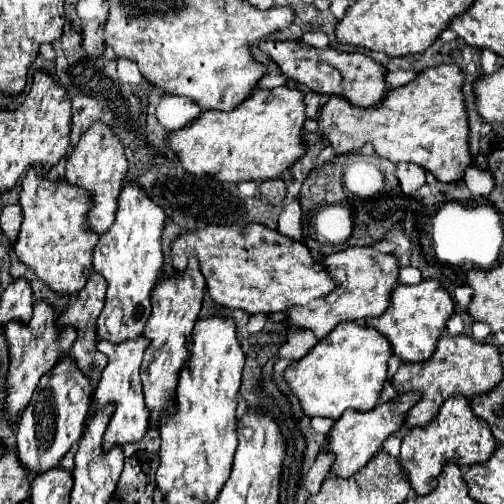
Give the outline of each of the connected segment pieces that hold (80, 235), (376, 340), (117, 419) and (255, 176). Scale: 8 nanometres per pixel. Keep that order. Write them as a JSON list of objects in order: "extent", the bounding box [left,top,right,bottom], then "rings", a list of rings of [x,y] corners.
[{"extent":[13,168,97,296],"rings":[[[35,168],[29,170],[21,182],[19,204],[23,208],[23,224],[13,250],[17,258],[59,296],[77,294],[93,266],[91,252],[97,244],[97,236],[85,226],[85,214],[91,208],[89,202],[91,198],[85,190],[67,182],[53,182]]]},{"extent":[285,322,391,420],"rings":[[[343,322],[325,338],[321,338],[307,356],[293,362],[285,370],[291,392],[301,402],[303,414],[337,420],[345,410],[367,412],[377,406],[383,382],[387,380],[387,360],[391,346],[383,334],[355,322]]]},{"extent":[89,336,149,452],"rings":[[[139,336],[135,340],[125,340],[121,344],[111,344],[107,340],[97,342],[99,352],[103,352],[109,358],[107,368],[101,374],[101,380],[93,392],[91,398],[91,408],[89,408],[89,416],[93,416],[99,408],[107,406],[107,404],[115,404],[115,412],[109,420],[109,426],[105,430],[103,436],[103,452],[109,452],[115,446],[125,446],[125,444],[133,444],[139,442],[149,428],[149,410],[145,408],[143,402],[143,390],[141,390],[141,378],[139,378],[139,366],[141,366],[141,358],[143,358],[143,350],[147,348],[147,338]]]},{"extent":[167,86,305,184],"rings":[[[295,86],[257,90],[231,112],[209,110],[199,114],[191,124],[167,134],[167,144],[179,158],[185,172],[197,177],[214,177],[219,182],[237,184],[263,182],[281,176],[303,156],[301,128],[305,122],[303,92]]]}]

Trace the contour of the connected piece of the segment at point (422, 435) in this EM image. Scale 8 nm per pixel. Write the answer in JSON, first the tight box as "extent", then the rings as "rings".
{"extent":[399,396,495,496],"rings":[[[451,396],[439,408],[435,420],[431,420],[425,426],[407,430],[401,444],[399,464],[415,494],[423,496],[435,488],[437,476],[445,464],[453,462],[459,468],[467,468],[471,464],[483,464],[487,462],[487,458],[491,458],[493,450],[495,450],[495,438],[489,430],[489,424],[473,416],[469,400],[465,396]]]}

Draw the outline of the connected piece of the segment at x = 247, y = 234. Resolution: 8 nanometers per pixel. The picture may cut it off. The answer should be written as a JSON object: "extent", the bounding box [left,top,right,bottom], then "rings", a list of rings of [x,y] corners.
{"extent":[171,224,335,314],"rings":[[[263,224],[207,226],[177,236],[171,242],[175,272],[183,272],[191,256],[199,260],[211,298],[221,306],[239,308],[247,314],[283,312],[291,306],[327,296],[335,288],[335,282],[319,270],[319,264],[303,242],[291,240]]]}

